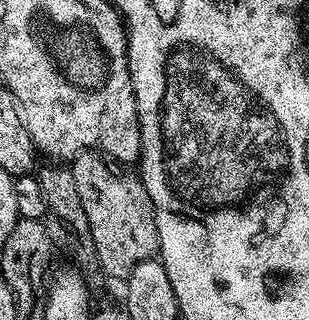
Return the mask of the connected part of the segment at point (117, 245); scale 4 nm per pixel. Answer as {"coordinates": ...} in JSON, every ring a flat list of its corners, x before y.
{"coordinates":[[83,151,69,162,68,168,76,181,81,206,88,217,92,243,101,272,125,279,140,263,158,253,158,232,152,199,137,176,125,177,97,151]]}

